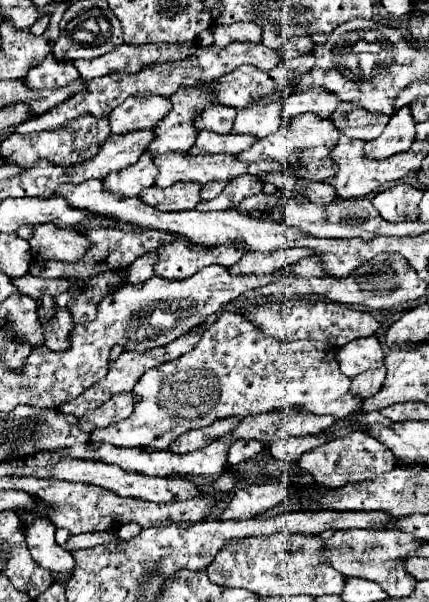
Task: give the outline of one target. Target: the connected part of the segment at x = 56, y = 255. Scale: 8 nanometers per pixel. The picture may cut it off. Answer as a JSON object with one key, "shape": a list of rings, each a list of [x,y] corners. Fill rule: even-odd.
{"shape":[[[35,224],[19,228],[17,236],[29,240],[33,254],[39,254],[39,262],[75,262],[85,256],[87,248],[91,248],[91,240],[75,230],[55,228],[55,224]]]}

